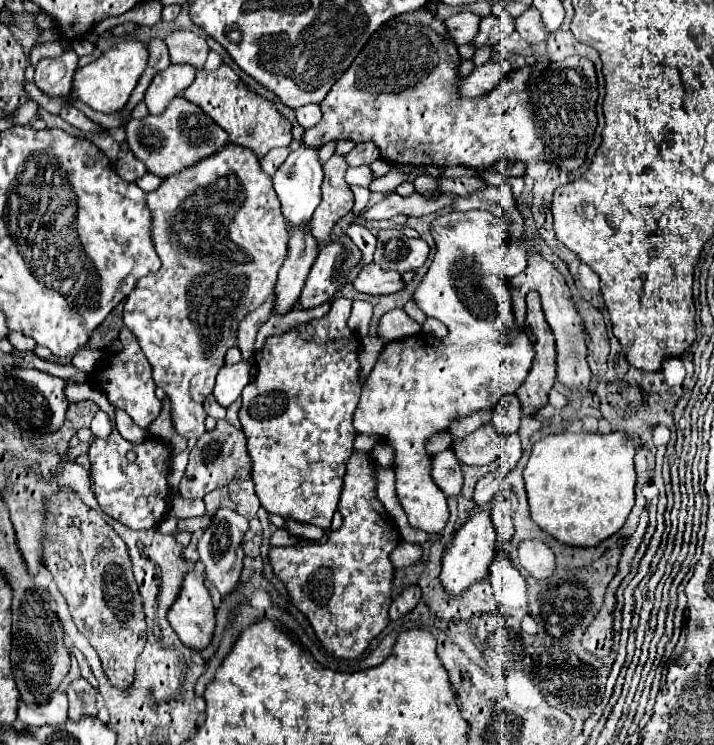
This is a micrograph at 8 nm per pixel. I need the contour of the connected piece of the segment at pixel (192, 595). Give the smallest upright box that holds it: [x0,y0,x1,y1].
[168,571,216,651]

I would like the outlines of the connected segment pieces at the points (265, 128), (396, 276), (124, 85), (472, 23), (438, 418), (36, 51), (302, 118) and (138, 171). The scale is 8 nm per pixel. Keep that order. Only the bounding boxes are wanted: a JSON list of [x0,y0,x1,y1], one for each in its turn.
[[184,63,292,159],[352,263,406,295],[72,41,148,113],[444,13,480,45],[354,211,534,535],[30,41,64,65],[296,105,322,129],[116,151,148,181]]

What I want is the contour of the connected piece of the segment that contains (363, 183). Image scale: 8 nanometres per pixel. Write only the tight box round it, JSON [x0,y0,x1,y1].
[346,165,372,187]

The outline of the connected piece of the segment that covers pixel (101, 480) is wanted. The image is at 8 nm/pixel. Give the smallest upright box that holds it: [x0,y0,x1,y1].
[90,431,170,529]

